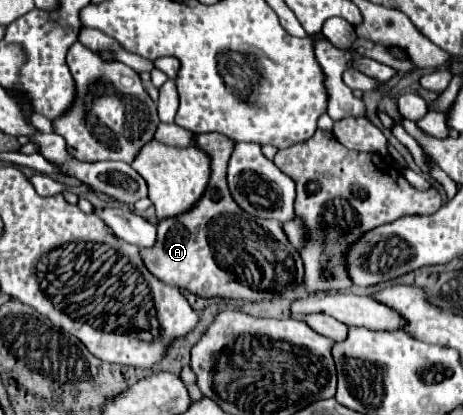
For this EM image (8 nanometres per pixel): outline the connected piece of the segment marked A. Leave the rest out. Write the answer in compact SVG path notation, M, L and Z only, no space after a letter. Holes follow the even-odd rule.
M201 133L195 143L211 155L209 185L201 201L189 213L165 219L157 225L157 245L153 249L141 249L141 259L149 273L161 283L187 289L199 297L239 299L247 303L281 297L285 289L301 285L303 261L299 251L293 249L285 237L281 223L245 213L227 189L227 161L235 141L223 133ZM209 233L215 233L215 253L209 243Z

